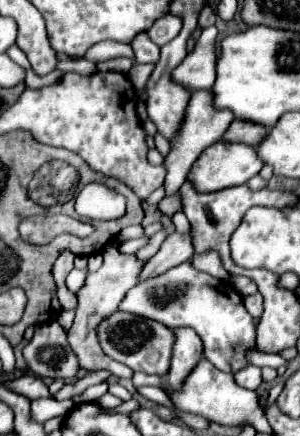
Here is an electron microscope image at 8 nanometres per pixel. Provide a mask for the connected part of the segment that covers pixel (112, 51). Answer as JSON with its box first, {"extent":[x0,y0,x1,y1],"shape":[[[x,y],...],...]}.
{"extent":[85,42,133,62],"shape":[[[99,42],[91,48],[91,52],[85,54],[87,60],[91,62],[101,62],[101,60],[109,60],[109,58],[119,58],[119,56],[125,56],[125,58],[131,58],[133,60],[133,48],[129,44],[119,44],[119,42]]]}

